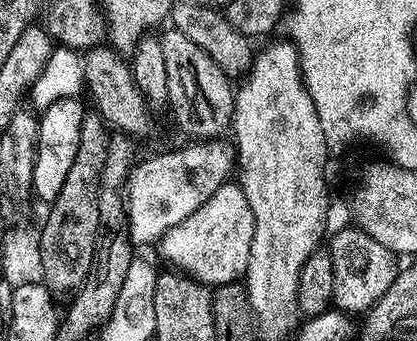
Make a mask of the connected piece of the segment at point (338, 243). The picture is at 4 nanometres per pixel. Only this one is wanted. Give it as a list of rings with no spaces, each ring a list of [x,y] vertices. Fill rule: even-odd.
[[[353,225],[335,233],[328,246],[328,254],[332,261],[332,273],[336,276],[333,306],[347,313],[365,313],[374,307],[376,301],[388,293],[388,285],[396,281],[400,270],[399,260],[393,251]]]

